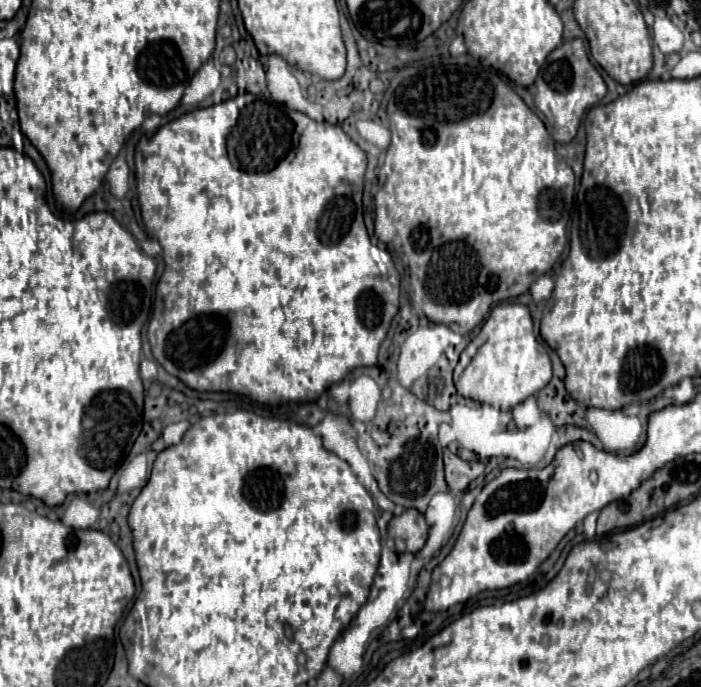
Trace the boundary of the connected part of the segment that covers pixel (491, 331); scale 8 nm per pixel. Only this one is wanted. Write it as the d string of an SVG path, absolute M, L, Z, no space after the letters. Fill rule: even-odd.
M500 303L490 311L480 333L462 351L454 369L454 385L460 395L488 403L496 409L512 409L548 385L552 363L546 347L534 335L530 309L520 303Z

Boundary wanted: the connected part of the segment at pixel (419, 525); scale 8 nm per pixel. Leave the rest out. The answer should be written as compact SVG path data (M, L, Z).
M406 509L390 521L388 533L394 539L402 539L408 553L418 553L428 539L428 523L420 511Z

